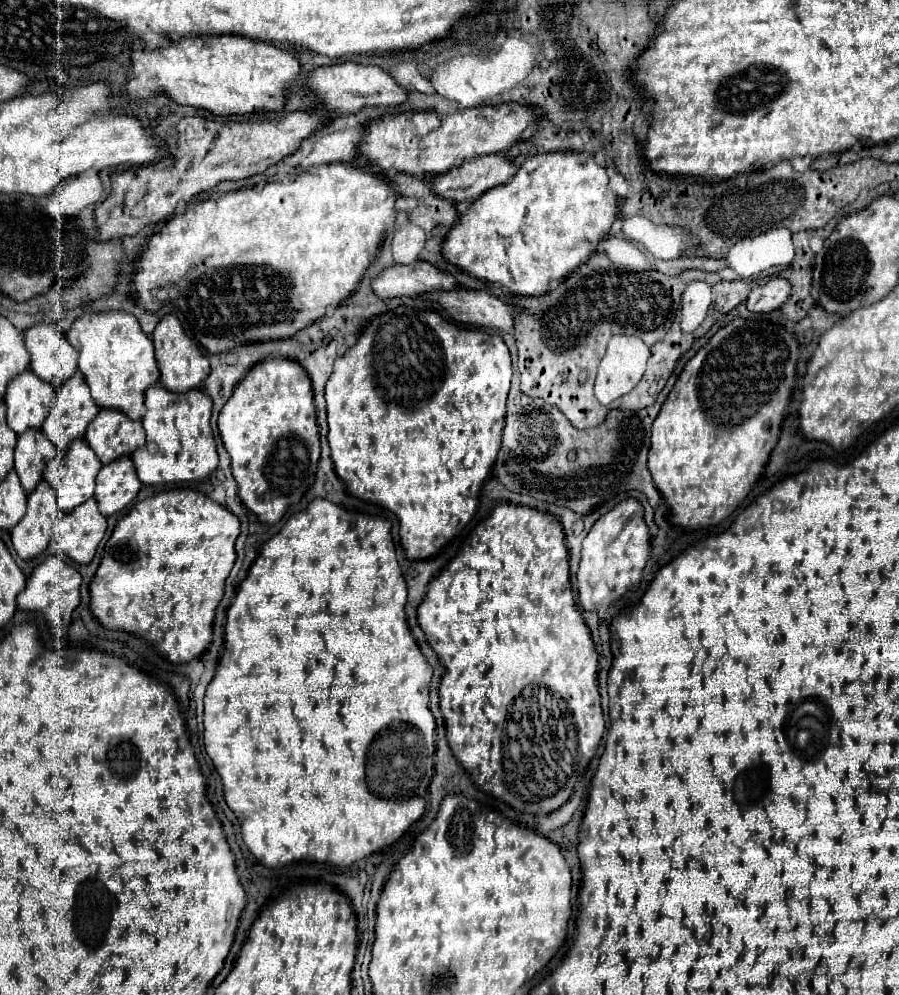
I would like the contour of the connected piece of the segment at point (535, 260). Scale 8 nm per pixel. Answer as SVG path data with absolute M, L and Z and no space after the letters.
M545 153L545 155L533 155L527 157L523 161L523 165L519 167L519 171L515 173L515 177L511 177L511 181L507 185L495 187L487 193L483 193L483 199L475 201L469 211L465 215L459 217L459 225L455 225L455 229L451 229L451 233L447 235L445 243L443 243L443 257L447 261L451 261L453 265L465 269L467 273L475 275L477 279L487 279L489 283L499 283L503 287L507 287L509 291L513 291L515 295L543 295L547 291L551 291L555 285L563 283L565 277L569 277L575 269L579 269L581 265L585 265L593 253L597 253L599 241L607 239L611 235L611 227L617 221L617 207L619 207L619 197L611 195L607 191L607 173L605 167L595 163L595 157L591 153Z

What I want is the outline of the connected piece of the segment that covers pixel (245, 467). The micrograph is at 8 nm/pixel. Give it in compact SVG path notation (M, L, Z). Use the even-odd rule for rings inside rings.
M269 357L249 369L231 399L223 405L217 427L231 457L231 471L239 487L239 497L261 523L277 523L291 503L297 503L315 481L319 463L319 425L313 403L313 385L307 371L295 359Z

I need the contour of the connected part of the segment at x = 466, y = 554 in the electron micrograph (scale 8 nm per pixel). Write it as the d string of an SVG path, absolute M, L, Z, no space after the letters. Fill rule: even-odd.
M509 501L497 503L493 511L489 513L489 517L473 529L469 541L461 545L461 549L447 563L447 567L427 585L425 599L419 605L417 621L419 621L419 627L425 631L429 645L437 651L437 655L447 667L447 673L443 675L441 685L439 685L439 705L445 717L447 741L449 741L449 747L455 759L465 767L469 777L473 777L473 783L481 791L497 797L499 801L511 805L517 811L551 813L559 809L571 797L575 779L581 773L585 773L591 757L597 751L597 745L605 731L605 715L601 709L601 695L599 695L599 685L597 685L597 659L599 657L595 651L595 643L591 639L591 631L587 629L579 609L573 603L573 591L569 583L569 551L567 551L563 527L557 515L541 513L537 509L515 505ZM567 725L575 729L575 737L571 737L571 741L575 741L575 757L571 757L571 769L569 769L569 729Z

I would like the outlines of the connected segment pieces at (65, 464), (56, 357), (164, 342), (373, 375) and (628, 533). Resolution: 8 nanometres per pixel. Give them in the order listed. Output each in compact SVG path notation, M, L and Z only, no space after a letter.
M75 439L71 441L69 449L65 453L61 453L59 457L55 457L47 469L43 473L43 479L47 479L57 495L59 501L59 509L61 513L71 513L71 509L75 509L77 505L81 505L83 501L87 501L93 491L95 491L95 475L101 469L101 461L95 457L93 449L87 445L85 439Z
M37 323L25 333L25 347L31 353L31 371L59 389L67 377L77 371L79 351L59 333L53 323Z
M165 315L155 331L153 331L153 345L155 345L155 359L159 363L161 371L161 383L171 391L189 391L195 387L201 387L207 373L209 373L209 361L203 357L197 343L185 335L179 319L175 315Z
M397 307L397 309L377 315L359 333L355 345L351 349L347 349L347 353L335 361L333 375L325 387L329 447L331 447L331 459L335 465L335 473L345 481L347 489L355 497L381 505L381 507L387 507L389 511L393 511L397 515L399 525L401 525L399 537L401 537L401 545L405 549L407 559L427 559L427 557L435 555L473 517L477 503L479 503L479 491L491 473L491 467L495 463L495 457L497 457L497 451L501 445L501 431L505 425L505 401L507 401L509 383L511 383L511 357L509 357L507 345L503 343L503 339L499 335L489 335L485 331L457 327L455 323L449 323L439 313L429 311L429 309Z
M635 497L623 499L593 523L583 541L577 571L577 589L583 609L597 611L599 607L607 607L611 601L619 599L625 591L639 587L641 573L649 557L649 539L649 529L643 519L643 505Z

